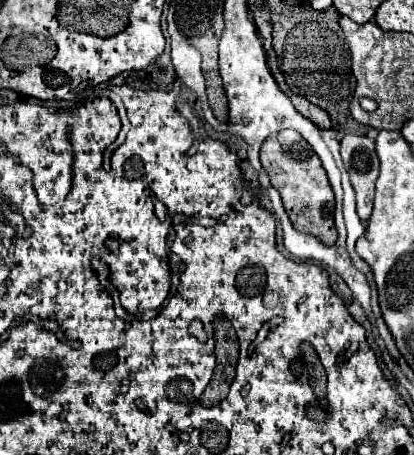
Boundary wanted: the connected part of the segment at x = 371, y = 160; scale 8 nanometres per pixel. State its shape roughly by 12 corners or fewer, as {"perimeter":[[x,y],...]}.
{"perimeter":[[346,134],[340,154],[356,212],[372,214],[378,156],[372,134]]}

